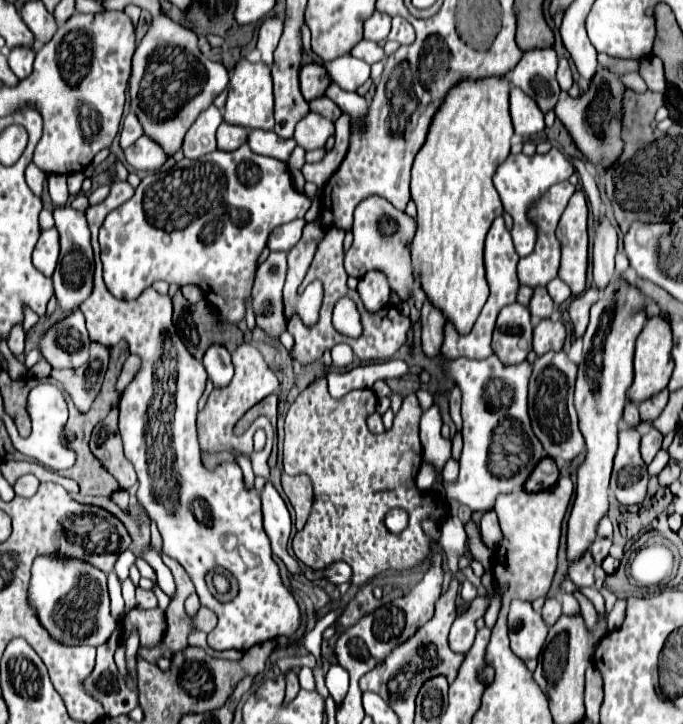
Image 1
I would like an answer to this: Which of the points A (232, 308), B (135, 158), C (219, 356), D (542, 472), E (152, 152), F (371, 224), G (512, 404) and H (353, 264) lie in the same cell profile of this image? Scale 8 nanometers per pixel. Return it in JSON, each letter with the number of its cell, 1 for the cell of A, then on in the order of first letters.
{"A":1,"B":2,"C":3,"D":4,"E":2,"F":5,"G":6,"H":5}

